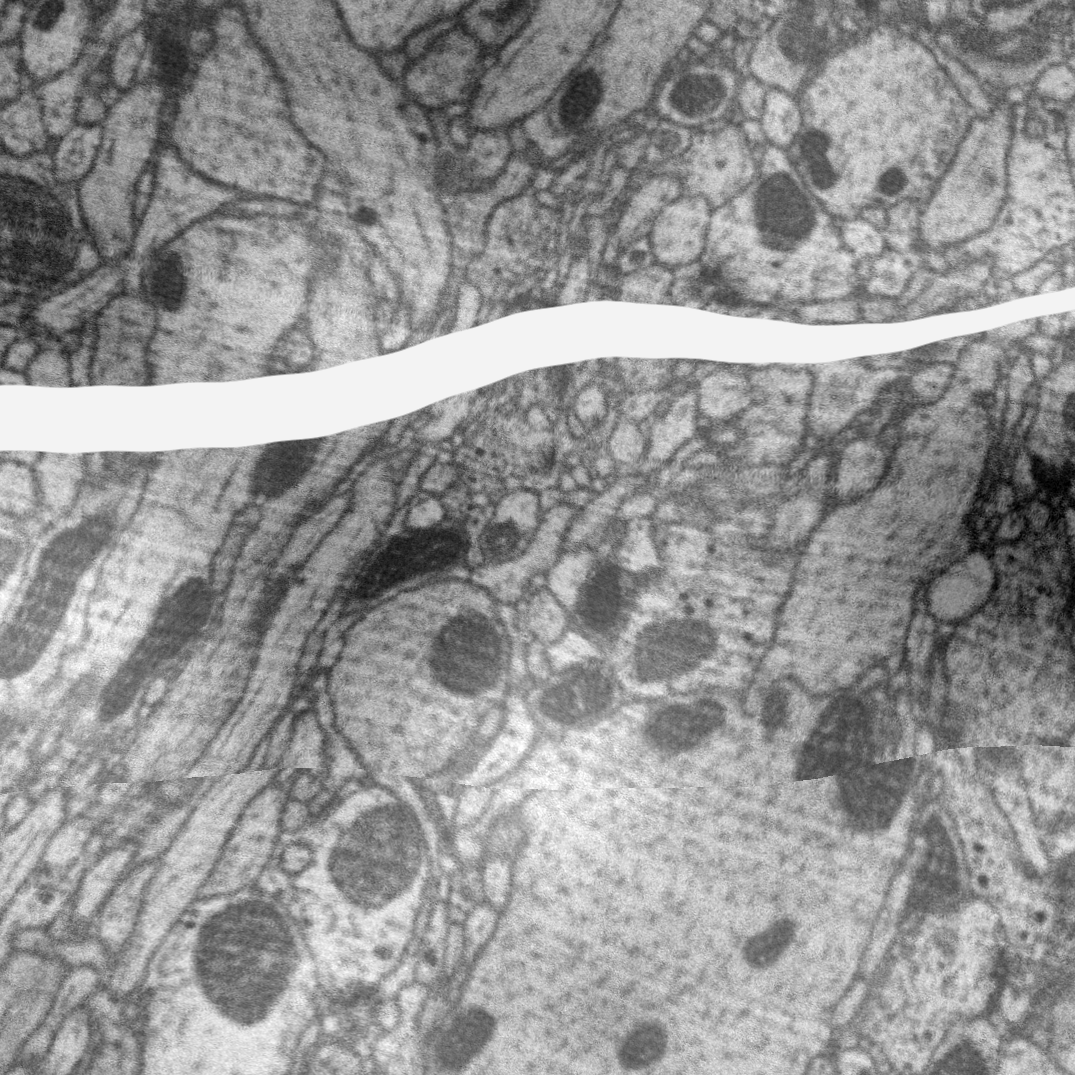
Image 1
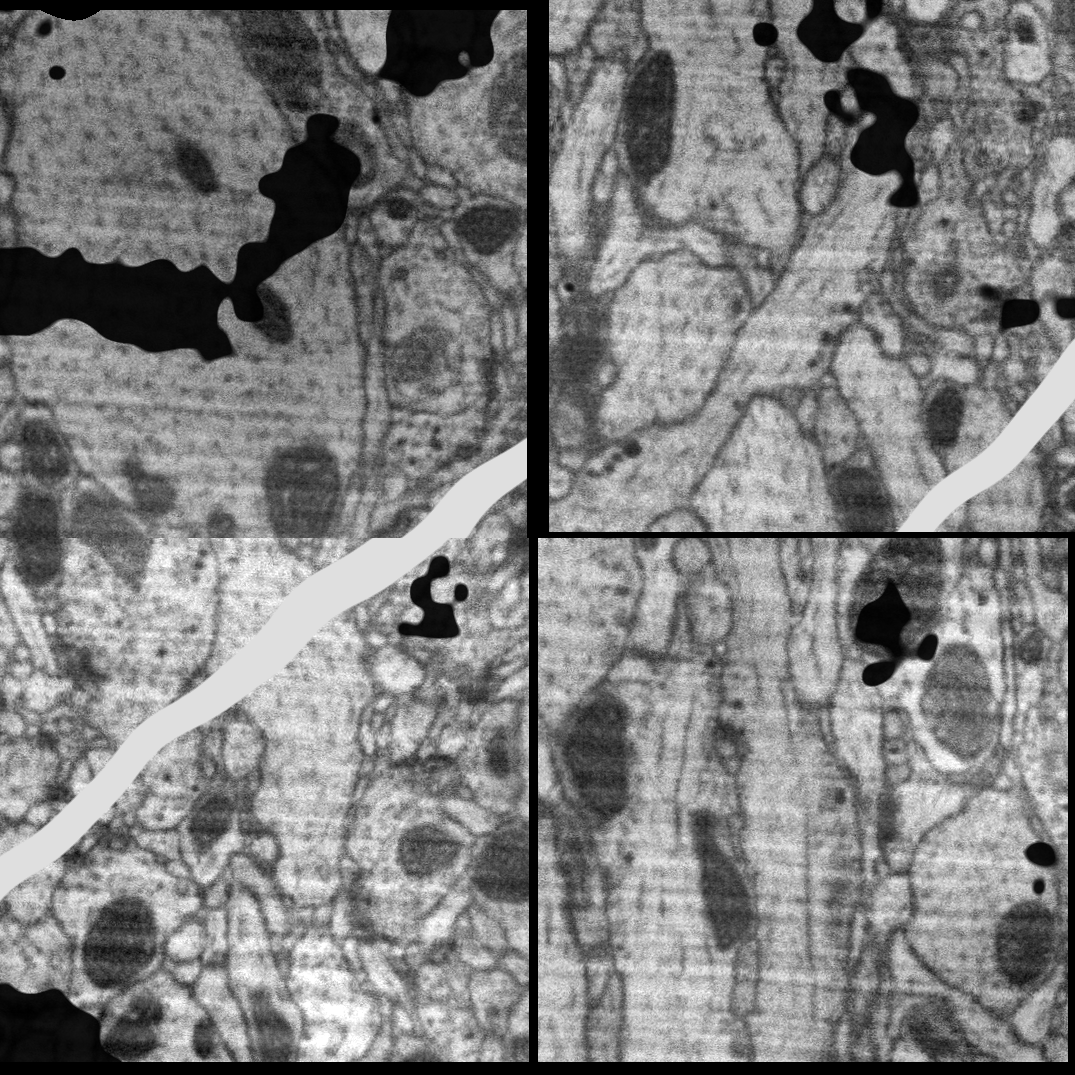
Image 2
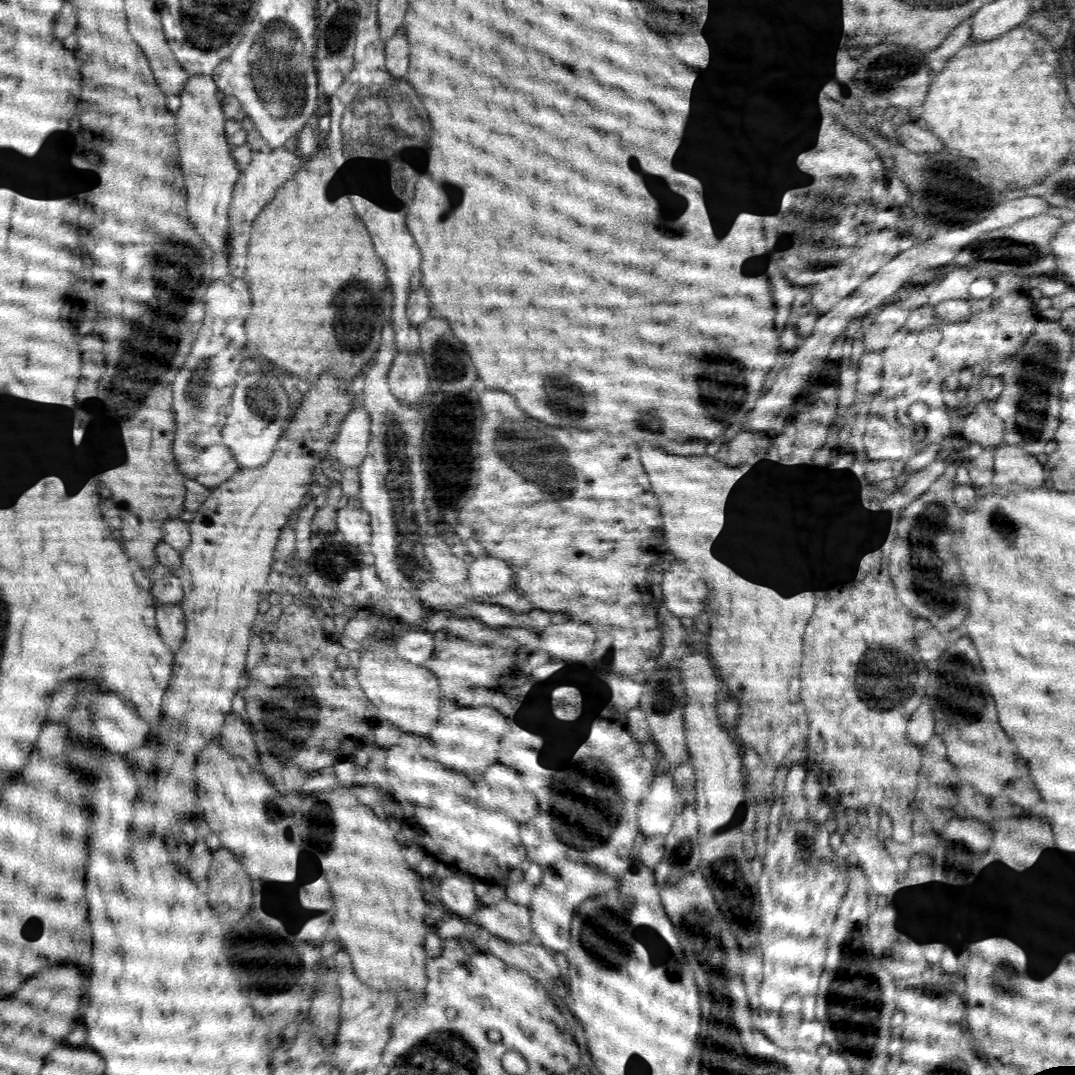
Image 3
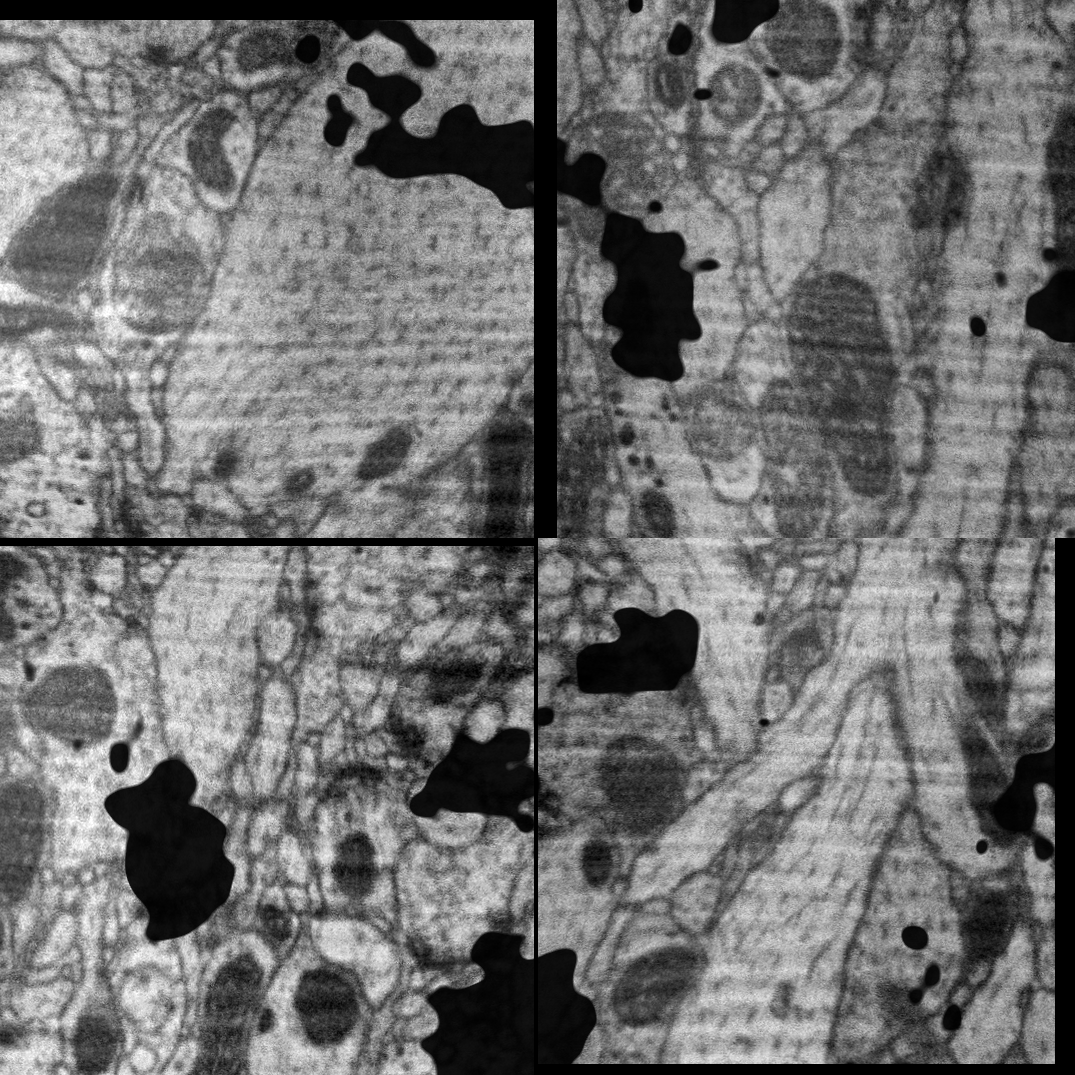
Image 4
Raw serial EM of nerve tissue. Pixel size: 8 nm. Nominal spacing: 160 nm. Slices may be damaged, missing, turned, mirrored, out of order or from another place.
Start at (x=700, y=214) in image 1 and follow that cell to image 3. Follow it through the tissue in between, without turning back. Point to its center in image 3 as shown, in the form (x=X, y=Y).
(x=464, y=740)

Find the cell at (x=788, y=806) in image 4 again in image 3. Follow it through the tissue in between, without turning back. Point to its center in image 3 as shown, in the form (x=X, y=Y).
(x=115, y=726)

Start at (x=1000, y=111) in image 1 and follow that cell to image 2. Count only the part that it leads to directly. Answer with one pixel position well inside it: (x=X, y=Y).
(x=274, y=1027)

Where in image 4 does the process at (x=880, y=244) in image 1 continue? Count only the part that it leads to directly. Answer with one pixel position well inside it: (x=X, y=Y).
(x=293, y=859)

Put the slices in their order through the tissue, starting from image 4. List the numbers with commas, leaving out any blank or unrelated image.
4, 3, 2, 1

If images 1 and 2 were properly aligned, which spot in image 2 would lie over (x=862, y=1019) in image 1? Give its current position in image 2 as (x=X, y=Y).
(x=375, y=264)

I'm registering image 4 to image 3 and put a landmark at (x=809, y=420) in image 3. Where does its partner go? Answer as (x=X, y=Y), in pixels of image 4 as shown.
(x=143, y=489)

